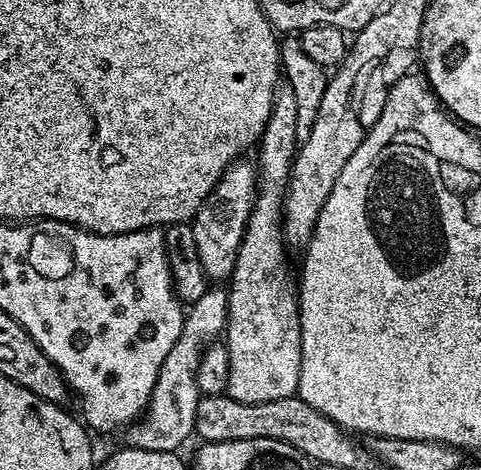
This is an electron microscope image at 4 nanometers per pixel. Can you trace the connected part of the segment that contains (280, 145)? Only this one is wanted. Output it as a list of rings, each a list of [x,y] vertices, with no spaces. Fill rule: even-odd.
[[[288,88],[275,93],[261,146],[262,155],[256,158],[260,167],[260,193],[236,256],[236,268],[228,279],[230,311],[224,331],[230,365],[226,394],[244,404],[295,397],[300,380],[302,333],[296,278],[290,275],[286,263],[288,247],[282,233],[283,198],[296,153],[296,96]]]

